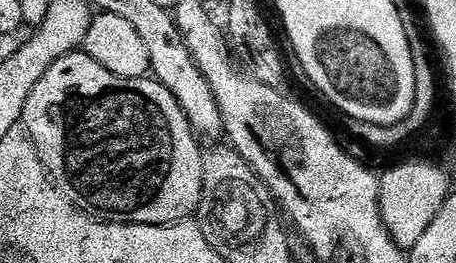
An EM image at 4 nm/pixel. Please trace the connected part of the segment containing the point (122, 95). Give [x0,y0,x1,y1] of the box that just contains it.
[21,51,203,225]

